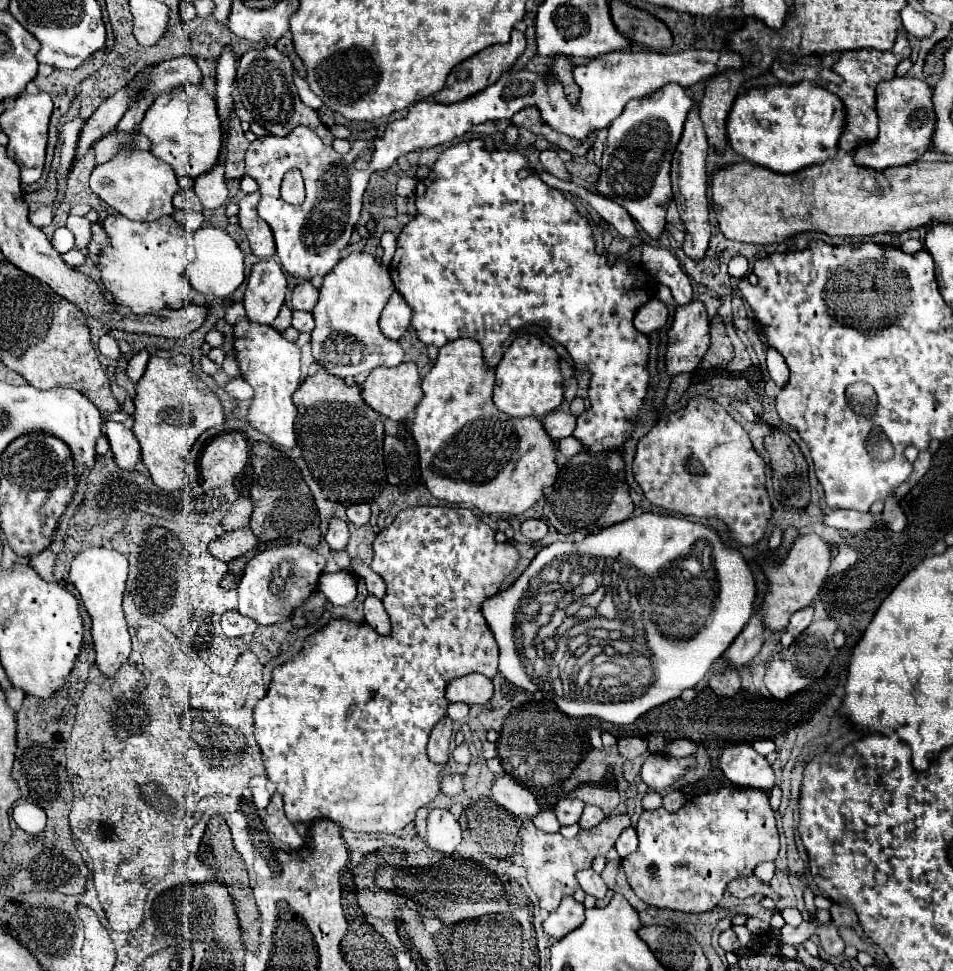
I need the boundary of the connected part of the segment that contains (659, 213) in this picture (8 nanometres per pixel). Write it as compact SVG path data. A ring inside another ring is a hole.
M666 84L664 88L656 90L652 96L644 96L640 100L630 100L624 108L624 112L610 124L608 138L604 142L604 154L602 154L602 174L598 180L598 186L586 186L596 188L604 192L610 200L620 204L628 210L628 214L644 228L644 232L650 238L658 238L666 226L664 216L668 210L668 204L672 200L672 186L670 186L670 160L676 150L676 144L682 136L684 122L688 116L688 110L692 106L692 100L688 98L686 90L678 84Z

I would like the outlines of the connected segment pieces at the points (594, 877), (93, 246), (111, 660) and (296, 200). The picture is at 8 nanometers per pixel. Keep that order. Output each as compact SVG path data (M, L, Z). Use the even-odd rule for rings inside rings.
M592 868L580 870L576 878L578 878L578 882L580 882L580 886L582 886L582 890L584 890L586 894L590 894L590 896L594 896L594 898L598 898L598 900L606 896L608 888L606 888L604 880L600 878L600 874L596 874Z
M94 222L94 224L92 224L92 240L90 240L88 248L90 248L90 252L98 254L104 246L106 246L106 232L104 232L104 228L100 226L100 222Z
M88 548L80 552L70 566L70 580L80 592L80 598L92 618L96 666L106 678L112 678L130 656L130 634L122 612L122 594L126 588L126 578L128 560L112 548Z
M298 170L286 172L281 185L281 191L285 191L285 201L292 205L299 205L304 201L304 182Z

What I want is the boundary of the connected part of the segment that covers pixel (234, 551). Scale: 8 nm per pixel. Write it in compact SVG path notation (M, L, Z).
M242 528L236 532L224 532L216 540L210 542L210 554L222 562L230 562L258 546L258 538L250 528Z

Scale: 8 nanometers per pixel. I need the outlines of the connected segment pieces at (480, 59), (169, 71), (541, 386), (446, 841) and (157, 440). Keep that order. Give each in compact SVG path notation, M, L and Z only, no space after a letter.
M514 30L508 44L488 46L488 48L482 50L480 54L474 54L472 58L460 62L460 64L450 72L450 76L448 76L448 80L446 80L446 86L434 96L436 102L440 102L440 104L454 104L454 102L458 102L458 100L466 100L468 96L472 96L472 94L484 90L486 86L494 84L506 70L512 68L512 64L514 64L516 58L524 52L524 48L526 48L526 38L524 38L524 34L522 34L520 30Z
M190 54L184 56L176 56L172 60L160 62L154 72L148 76L148 92L156 98L162 92L174 90L186 82L190 84L200 84L202 82L202 74L200 68L196 64L196 60L192 60Z
M524 334L516 338L512 346L504 352L500 364L496 366L496 384L494 384L492 400L498 410L514 418L526 416L540 418L558 409L564 402L563 392L562 374L560 374L556 350L532 334Z
M444 808L430 810L426 844L432 850L452 854L460 842L462 842L462 830L458 820Z
M178 354L170 360L150 356L146 372L136 384L134 406L136 412L132 432L142 446L142 462L150 470L152 480L158 484L158 488L166 492L184 488L188 482L186 458L190 446L204 430L224 424L220 400L192 372L190 356Z

